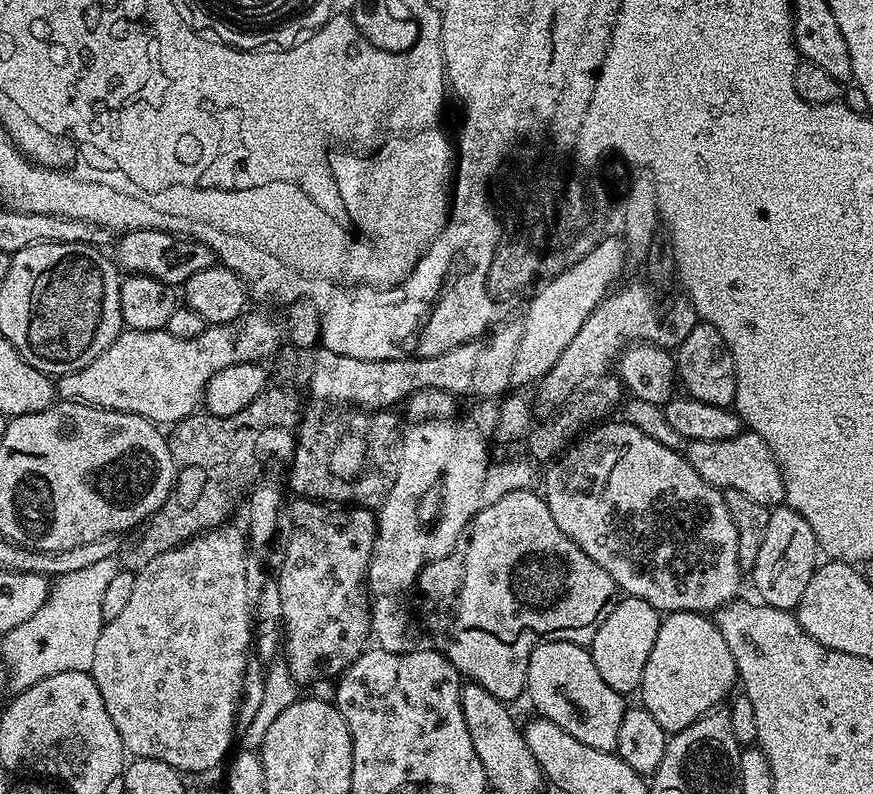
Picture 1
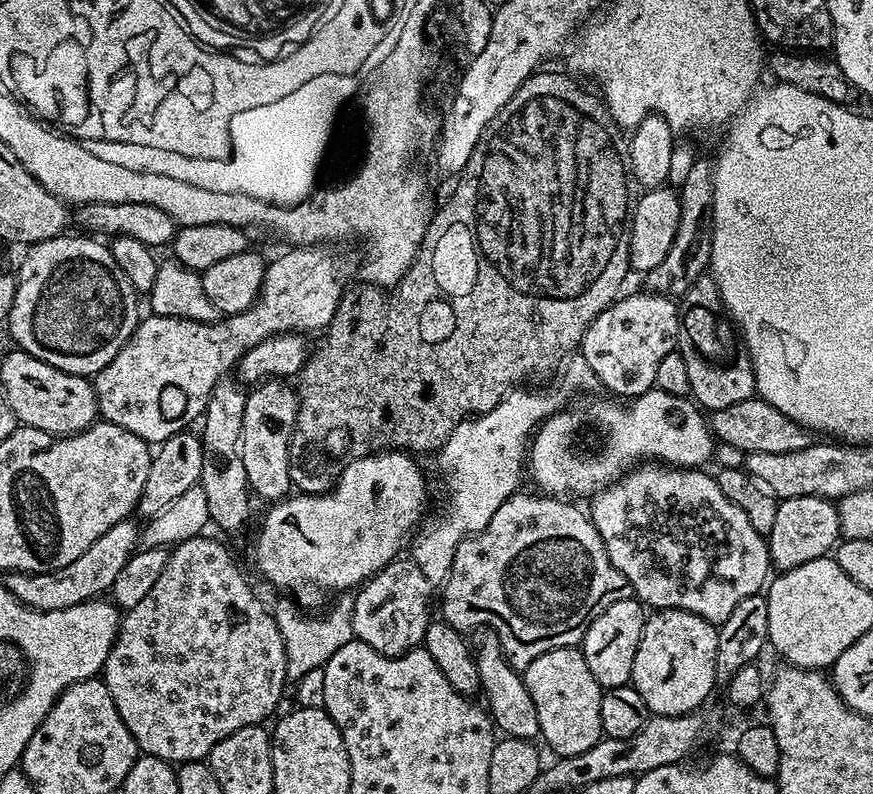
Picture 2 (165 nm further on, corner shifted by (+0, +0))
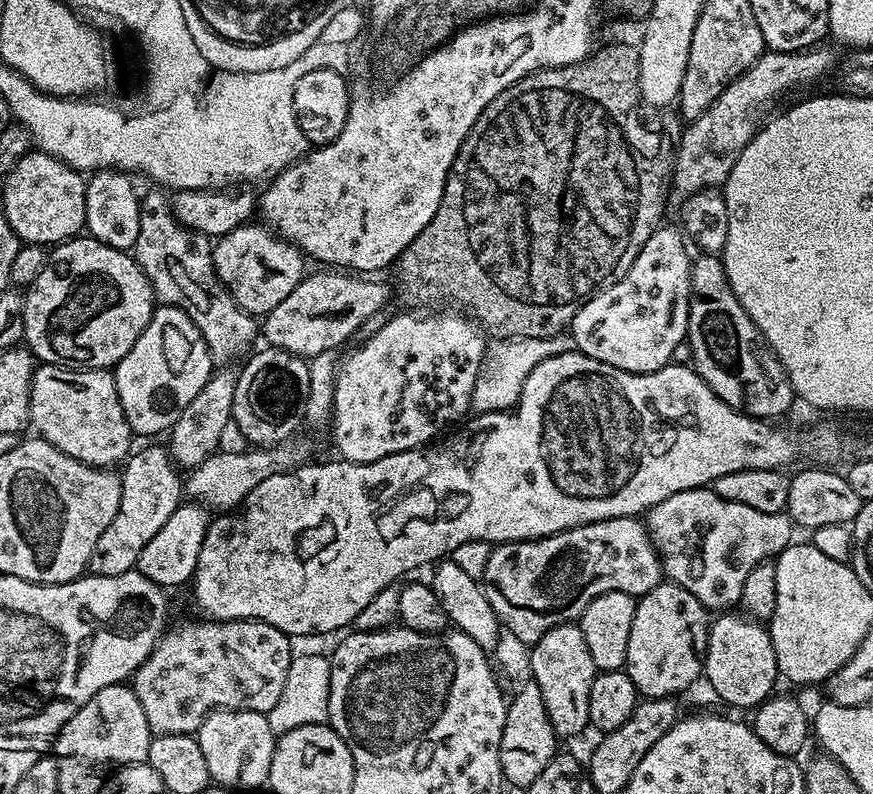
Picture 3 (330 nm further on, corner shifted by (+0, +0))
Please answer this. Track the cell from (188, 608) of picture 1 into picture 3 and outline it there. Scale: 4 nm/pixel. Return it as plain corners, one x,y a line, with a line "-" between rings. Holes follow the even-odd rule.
195,619
185,624
173,623
154,646
150,658
146,658
130,678
130,687
134,694
138,694
138,702
142,702
153,736
193,735
207,716
218,708
267,714
282,694
282,685
286,682
286,673
290,671
294,655
293,641
285,632
261,620

